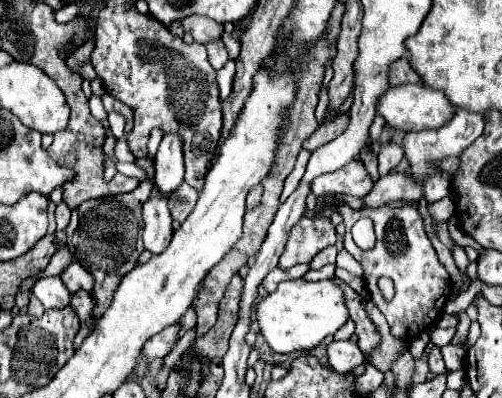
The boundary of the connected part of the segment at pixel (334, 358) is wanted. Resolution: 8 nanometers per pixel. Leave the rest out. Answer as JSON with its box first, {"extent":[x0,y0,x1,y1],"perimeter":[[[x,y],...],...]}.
{"extent":[326,340,364,374],"perimeter":[[[334,340],[334,342],[330,342],[326,346],[326,354],[328,354],[330,366],[340,374],[354,372],[358,366],[364,364],[364,354],[360,352],[358,344],[352,342],[352,340]]]}

